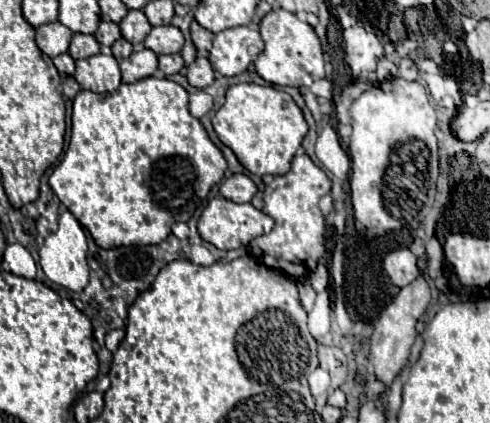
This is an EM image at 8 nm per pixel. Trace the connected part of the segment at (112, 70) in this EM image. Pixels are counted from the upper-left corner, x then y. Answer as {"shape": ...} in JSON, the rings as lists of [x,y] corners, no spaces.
{"shape":[[[95,54],[85,60],[77,60],[75,80],[81,88],[91,92],[113,92],[121,84],[121,70],[111,54]]]}

